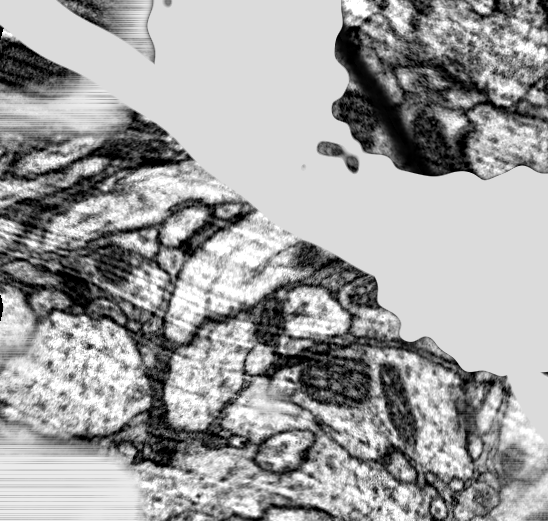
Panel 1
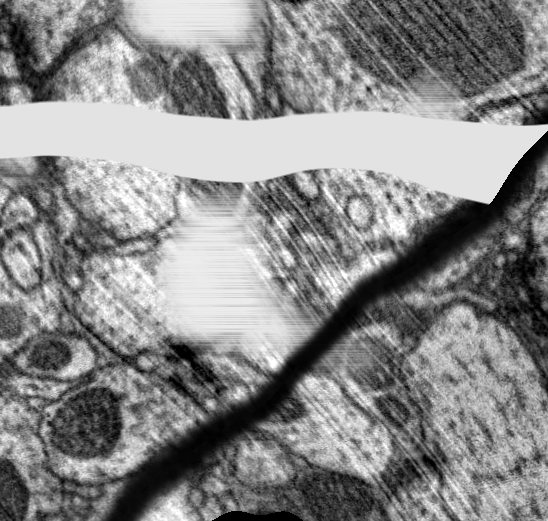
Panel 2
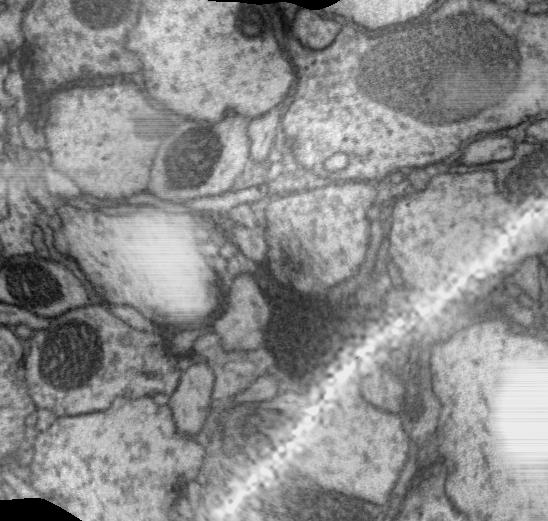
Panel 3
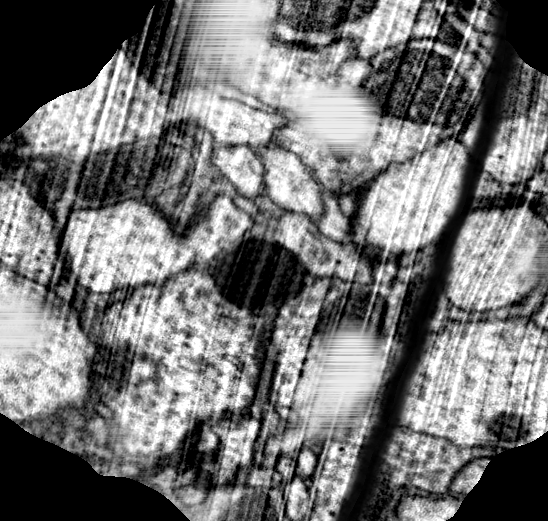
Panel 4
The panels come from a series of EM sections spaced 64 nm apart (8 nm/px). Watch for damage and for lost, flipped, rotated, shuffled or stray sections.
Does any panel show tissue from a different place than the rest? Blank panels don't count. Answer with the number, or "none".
1

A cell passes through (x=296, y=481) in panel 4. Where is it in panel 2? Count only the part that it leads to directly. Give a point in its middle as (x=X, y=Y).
(x=508, y=118)

